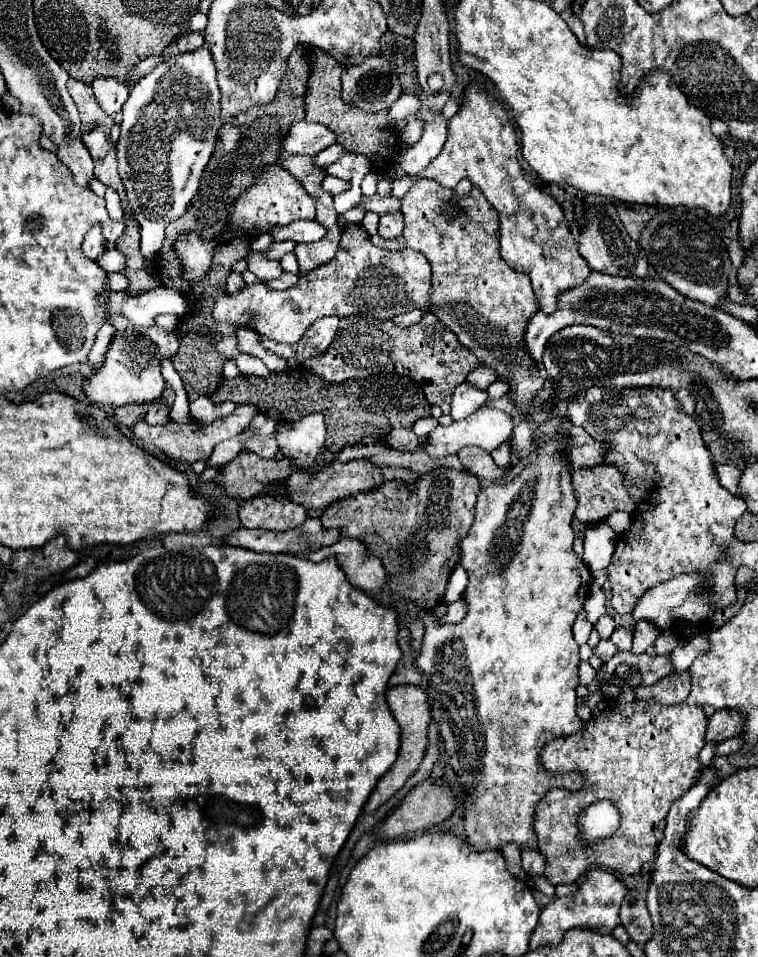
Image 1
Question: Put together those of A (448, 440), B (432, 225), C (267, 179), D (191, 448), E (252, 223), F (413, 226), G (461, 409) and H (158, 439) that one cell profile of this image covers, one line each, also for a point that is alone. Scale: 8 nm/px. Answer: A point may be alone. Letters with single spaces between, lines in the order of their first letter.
A
B F
C E
D H
G

